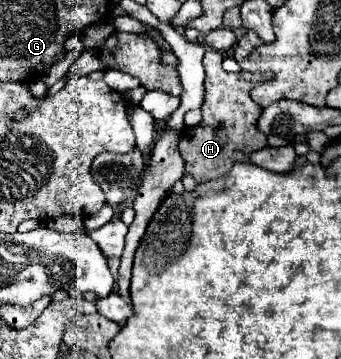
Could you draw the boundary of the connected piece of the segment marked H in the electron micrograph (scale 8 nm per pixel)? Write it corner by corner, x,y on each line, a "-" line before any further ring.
207,50
203,58
205,66
205,94
201,112
203,118
197,126
185,128
179,138
179,154
185,160
185,172
195,178
197,184
225,176
235,162
249,164
249,154
267,146
267,138
259,132
257,120
261,116
261,106
251,100
251,90
271,80
271,72
237,72
229,74
221,68
223,56
215,50

